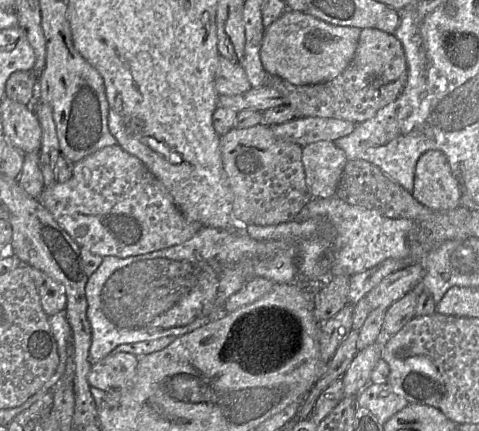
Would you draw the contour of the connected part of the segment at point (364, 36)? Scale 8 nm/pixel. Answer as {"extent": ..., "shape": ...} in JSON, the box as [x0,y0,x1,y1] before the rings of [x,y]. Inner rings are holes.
{"extent":[266,28,407,124],"shape":[[[365,28],[361,30],[352,61],[336,78],[320,84],[294,85],[279,76],[268,74],[266,86],[281,94],[284,104],[294,109],[296,118],[337,118],[360,124],[398,98],[406,85],[407,72],[401,42],[393,34]]]}

